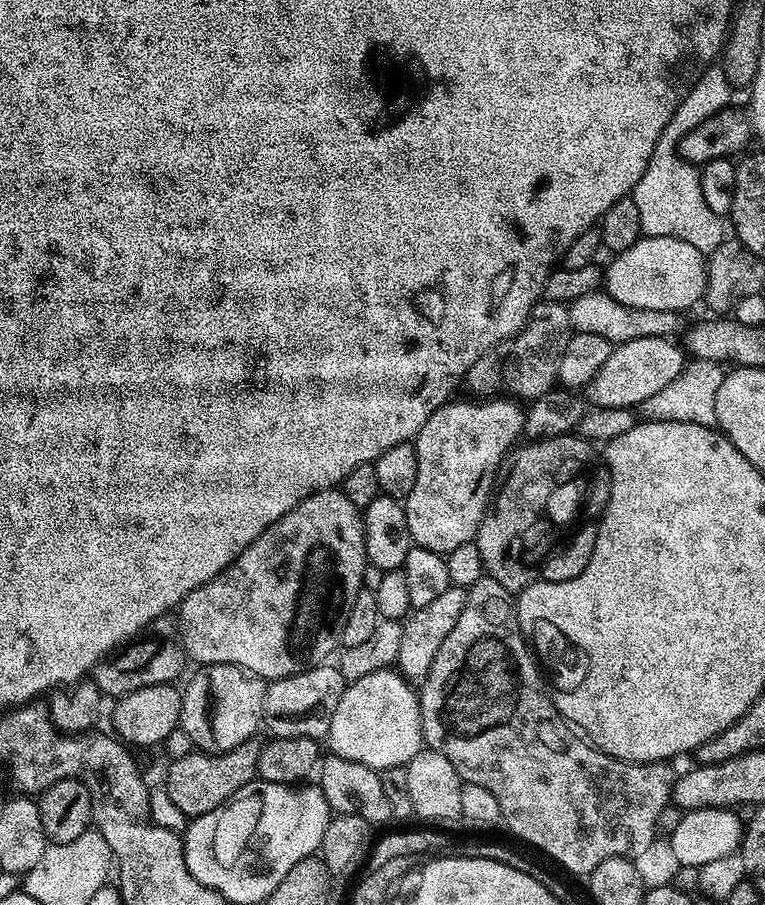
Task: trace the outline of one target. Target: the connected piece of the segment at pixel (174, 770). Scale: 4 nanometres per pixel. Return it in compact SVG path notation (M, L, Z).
M253 738L242 742L242 746L234 746L234 750L225 752L202 752L193 750L185 757L173 759L168 765L168 777L162 780L164 788L174 801L174 806L182 810L185 818L195 818L202 814L210 814L210 810L218 810L242 786L246 786L258 776L258 758L261 741Z

